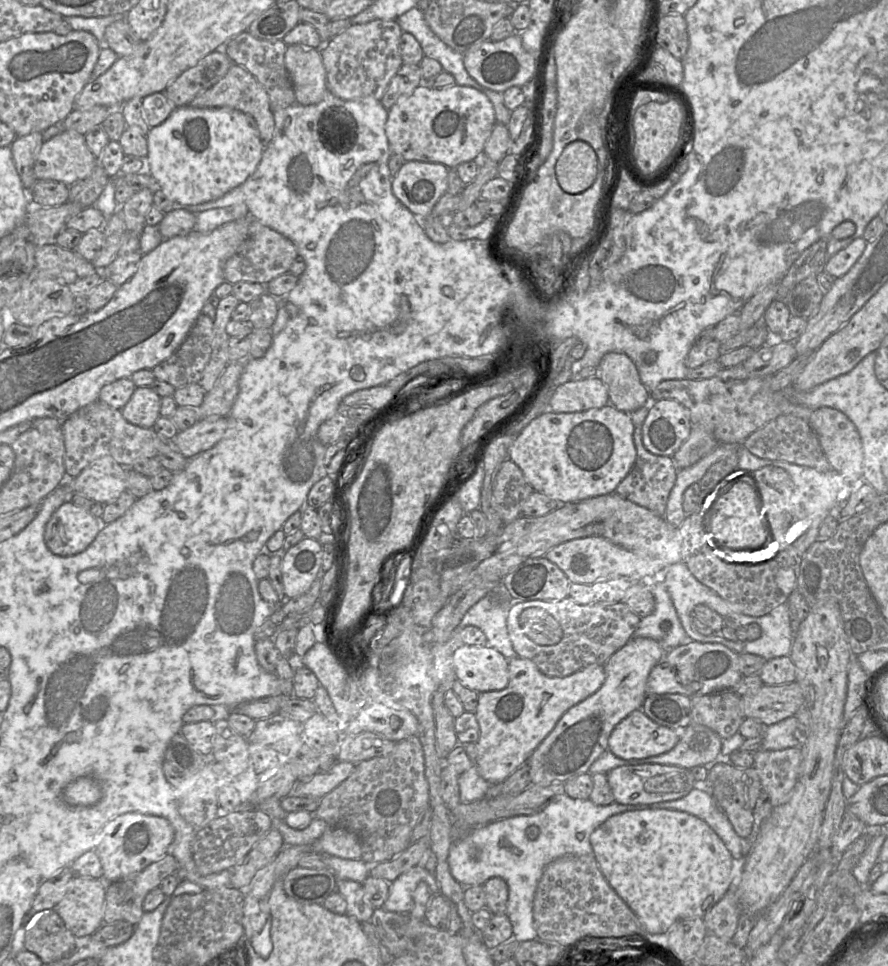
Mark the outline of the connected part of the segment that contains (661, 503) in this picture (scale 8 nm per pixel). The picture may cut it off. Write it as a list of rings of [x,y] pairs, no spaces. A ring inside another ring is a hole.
[[[639,427],[634,429],[633,440],[637,451],[636,461],[629,474],[616,488],[616,493],[622,498],[665,518],[667,501],[675,485],[679,468],[673,458],[654,455],[644,447],[642,429]]]

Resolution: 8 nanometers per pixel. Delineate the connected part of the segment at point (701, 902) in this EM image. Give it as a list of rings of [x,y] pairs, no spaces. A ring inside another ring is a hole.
[[[643,807],[612,815],[591,833],[590,843],[595,860],[605,879],[636,914],[649,934],[667,933],[677,920],[703,918],[734,887],[739,875],[740,863],[732,858],[731,853],[718,834],[704,820],[685,811]]]

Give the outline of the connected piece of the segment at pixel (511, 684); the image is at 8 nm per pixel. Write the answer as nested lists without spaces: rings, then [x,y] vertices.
[[[515,655],[508,659],[509,682],[501,690],[479,692],[475,715],[479,724],[480,736],[477,741],[478,756],[476,768],[479,775],[491,784],[503,781],[518,767],[526,763],[532,752],[553,730],[562,715],[574,705],[596,692],[605,680],[603,664],[591,664],[569,675],[548,676],[527,658]]]

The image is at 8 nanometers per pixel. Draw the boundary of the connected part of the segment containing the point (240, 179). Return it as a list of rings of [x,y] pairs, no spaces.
[[[176,107],[160,125],[147,134],[148,166],[146,171],[176,206],[193,206],[216,200],[244,183],[258,168],[265,146],[255,119],[239,110],[223,108]]]

